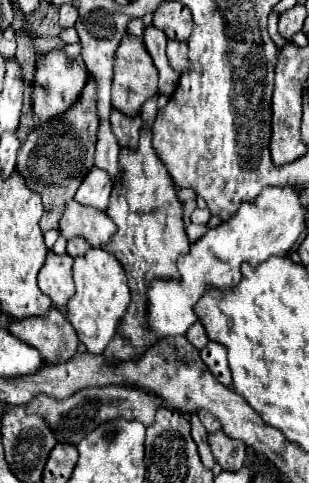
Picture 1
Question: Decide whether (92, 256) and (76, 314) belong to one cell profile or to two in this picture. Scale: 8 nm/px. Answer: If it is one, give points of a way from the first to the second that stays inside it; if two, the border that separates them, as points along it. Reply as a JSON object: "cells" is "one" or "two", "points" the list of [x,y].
{"cells":"one","points":[[83,309]]}

